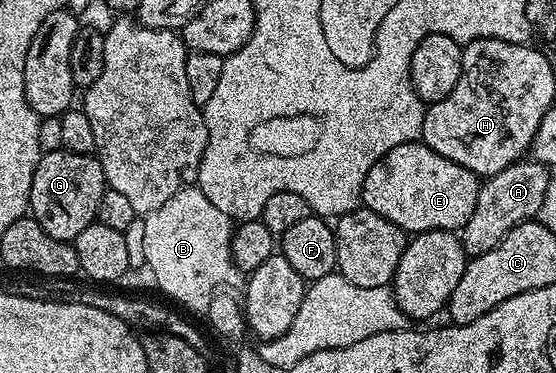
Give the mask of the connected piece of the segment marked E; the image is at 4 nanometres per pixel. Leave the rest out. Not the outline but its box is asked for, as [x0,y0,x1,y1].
[361,140,481,235]

